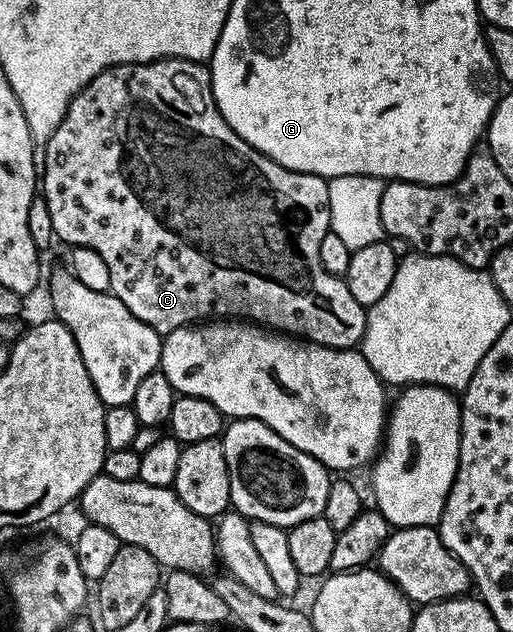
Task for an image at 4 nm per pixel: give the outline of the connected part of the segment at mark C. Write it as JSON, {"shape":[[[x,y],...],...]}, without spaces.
{"shape":[[[167,58],[154,60],[151,64],[118,64],[115,68],[109,68],[96,74],[96,78],[92,78],[92,82],[88,82],[88,86],[84,86],[74,95],[60,126],[56,126],[56,134],[52,134],[46,144],[46,158],[40,164],[40,196],[41,199],[42,196],[46,199],[46,212],[50,215],[50,224],[54,227],[55,234],[66,244],[79,244],[82,248],[91,248],[102,259],[102,264],[106,267],[106,276],[110,279],[109,291],[113,292],[116,298],[120,298],[120,302],[124,302],[124,306],[128,306],[128,310],[132,310],[132,314],[136,314],[136,318],[140,318],[140,322],[152,326],[152,330],[156,330],[159,334],[165,334],[177,328],[194,326],[199,322],[209,321],[211,318],[237,318],[239,321],[256,323],[259,327],[275,330],[285,335],[293,335],[309,343],[323,345],[325,348],[350,350],[362,343],[362,335],[366,329],[367,309],[356,298],[352,297],[352,292],[348,290],[345,279],[328,274],[320,263],[320,242],[324,242],[324,234],[330,231],[331,222],[330,186],[327,177],[288,170],[272,158],[268,158],[260,150],[248,146],[248,142],[244,142],[244,138],[240,138],[240,134],[236,134],[236,130],[232,130],[232,126],[228,126],[228,122],[224,122],[224,118],[214,101],[210,85],[210,69],[205,63],[197,60]]]}

